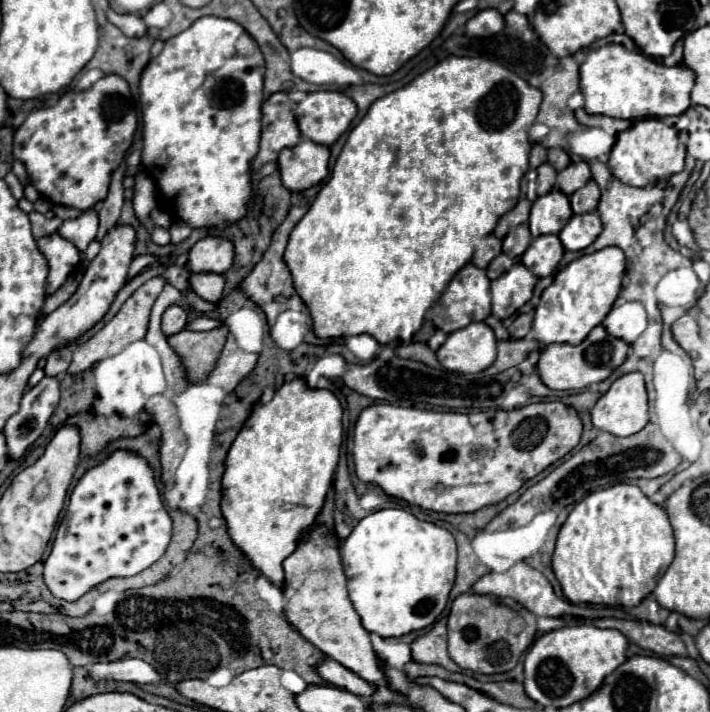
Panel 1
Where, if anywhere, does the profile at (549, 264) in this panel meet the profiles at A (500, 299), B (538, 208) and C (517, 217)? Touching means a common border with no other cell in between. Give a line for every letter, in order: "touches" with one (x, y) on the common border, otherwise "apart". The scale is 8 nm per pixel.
A: touches (528, 269)
B: touches (546, 234)
C: apart

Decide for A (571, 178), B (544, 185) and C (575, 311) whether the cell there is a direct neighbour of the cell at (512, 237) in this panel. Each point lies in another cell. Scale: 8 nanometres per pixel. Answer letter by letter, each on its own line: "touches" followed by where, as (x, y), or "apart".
A: apart
B: apart
C: apart

